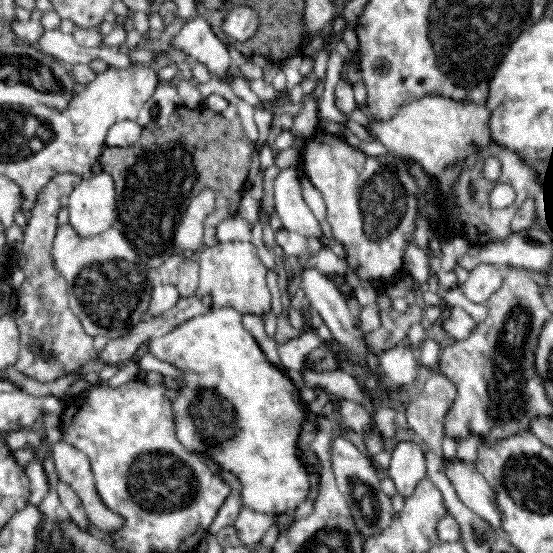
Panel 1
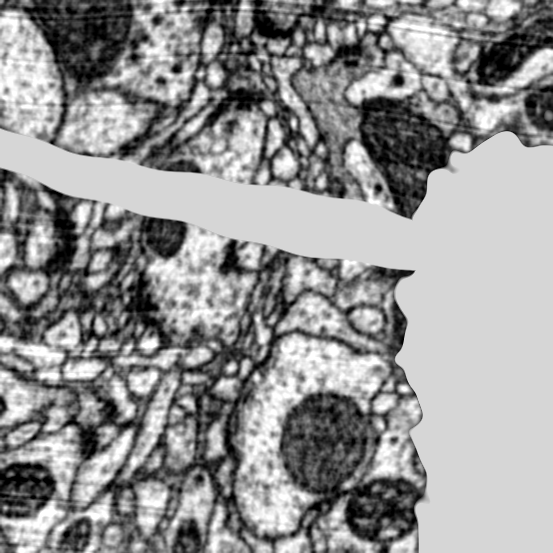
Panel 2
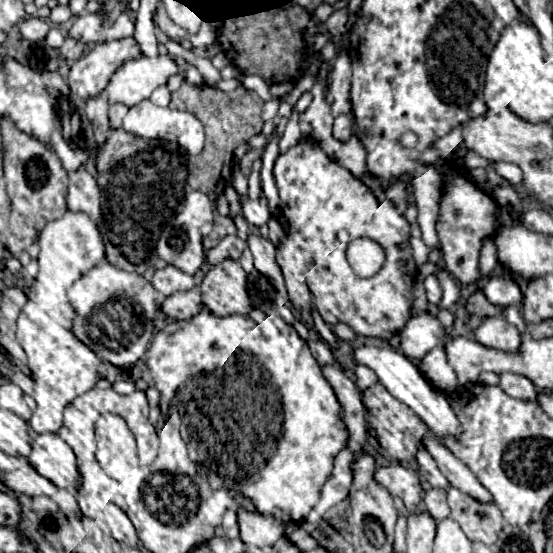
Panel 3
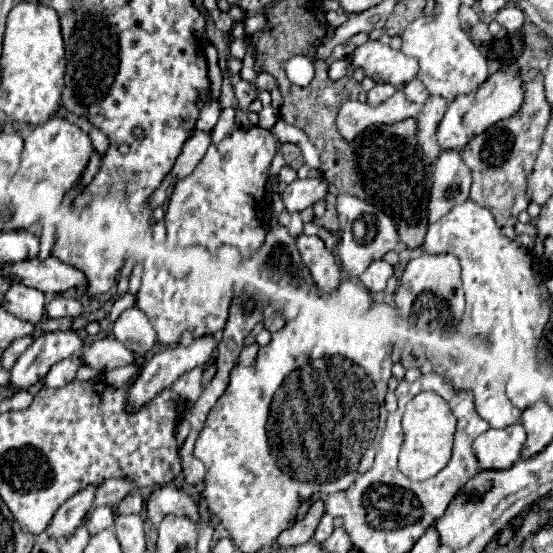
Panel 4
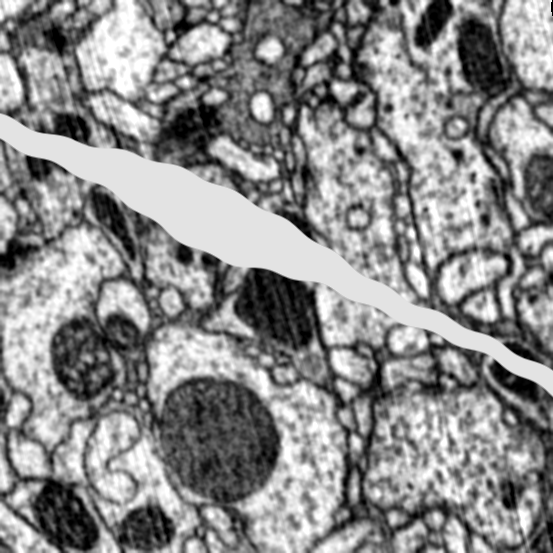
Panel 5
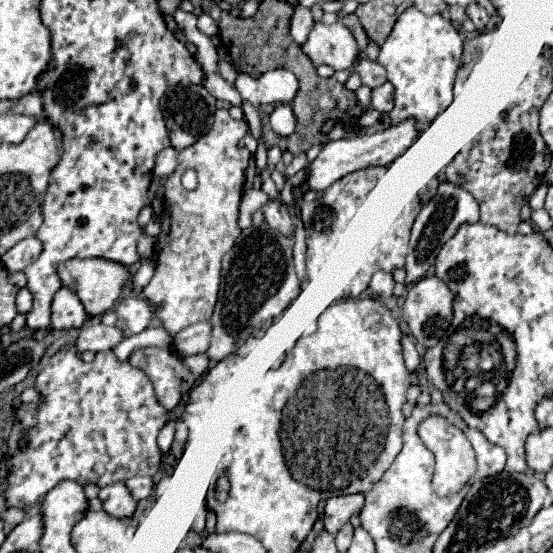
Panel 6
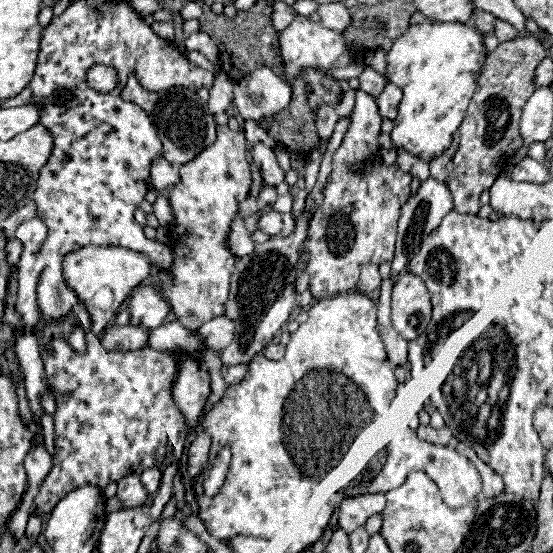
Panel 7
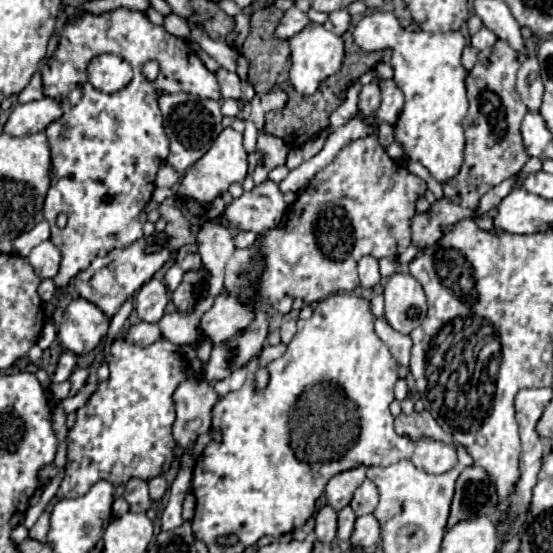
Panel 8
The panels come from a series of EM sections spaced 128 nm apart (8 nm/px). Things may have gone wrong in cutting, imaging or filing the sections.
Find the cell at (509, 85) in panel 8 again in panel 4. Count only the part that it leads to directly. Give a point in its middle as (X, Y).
(499, 160)

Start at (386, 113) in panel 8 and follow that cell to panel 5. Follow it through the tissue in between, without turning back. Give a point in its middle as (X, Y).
(158, 93)

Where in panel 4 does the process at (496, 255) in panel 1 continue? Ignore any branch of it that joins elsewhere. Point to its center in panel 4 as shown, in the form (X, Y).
(9, 247)

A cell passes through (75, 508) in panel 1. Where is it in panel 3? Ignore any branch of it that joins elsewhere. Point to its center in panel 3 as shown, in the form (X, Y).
(119, 524)

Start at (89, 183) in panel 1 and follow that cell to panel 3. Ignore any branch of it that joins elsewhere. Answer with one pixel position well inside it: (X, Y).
(64, 370)

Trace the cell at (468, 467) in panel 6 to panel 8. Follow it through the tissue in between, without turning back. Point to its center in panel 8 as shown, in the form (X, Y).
(336, 380)

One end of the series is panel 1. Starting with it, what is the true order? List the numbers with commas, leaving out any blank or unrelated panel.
1, 2, 3, 4, 5, 6, 7, 8

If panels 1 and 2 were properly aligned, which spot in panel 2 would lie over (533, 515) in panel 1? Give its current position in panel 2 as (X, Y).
(18, 519)

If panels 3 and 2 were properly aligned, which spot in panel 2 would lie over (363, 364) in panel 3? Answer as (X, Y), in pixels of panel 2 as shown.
(193, 394)

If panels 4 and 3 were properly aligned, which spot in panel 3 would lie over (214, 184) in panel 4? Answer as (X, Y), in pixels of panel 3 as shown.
(324, 196)

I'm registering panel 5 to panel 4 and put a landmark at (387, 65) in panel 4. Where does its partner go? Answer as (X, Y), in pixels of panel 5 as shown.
(177, 52)

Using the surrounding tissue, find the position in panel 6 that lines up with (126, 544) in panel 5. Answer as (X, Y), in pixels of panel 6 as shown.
(433, 539)

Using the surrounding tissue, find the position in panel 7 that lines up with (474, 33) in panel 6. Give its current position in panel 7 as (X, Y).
(504, 41)

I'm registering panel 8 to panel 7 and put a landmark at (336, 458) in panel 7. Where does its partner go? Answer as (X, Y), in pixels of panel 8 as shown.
(330, 454)

